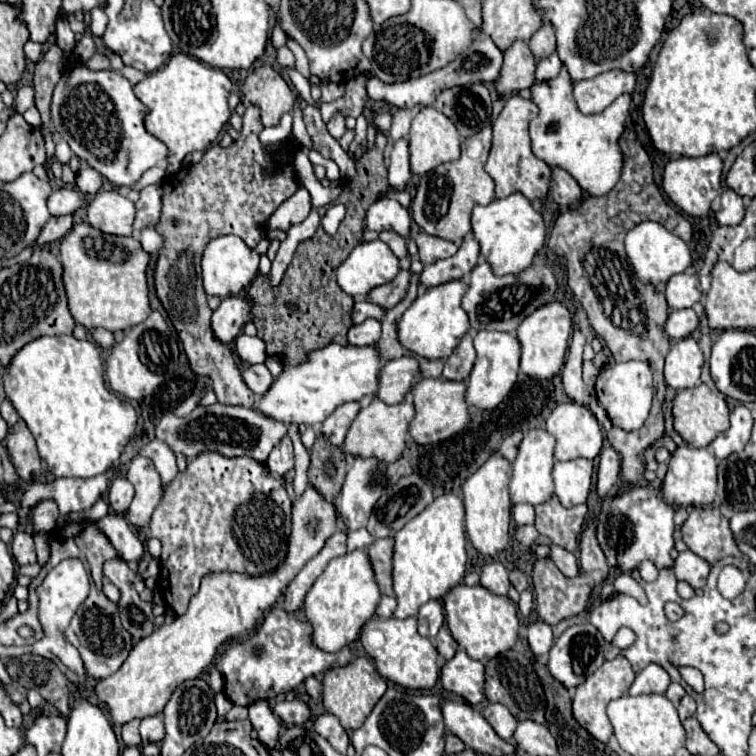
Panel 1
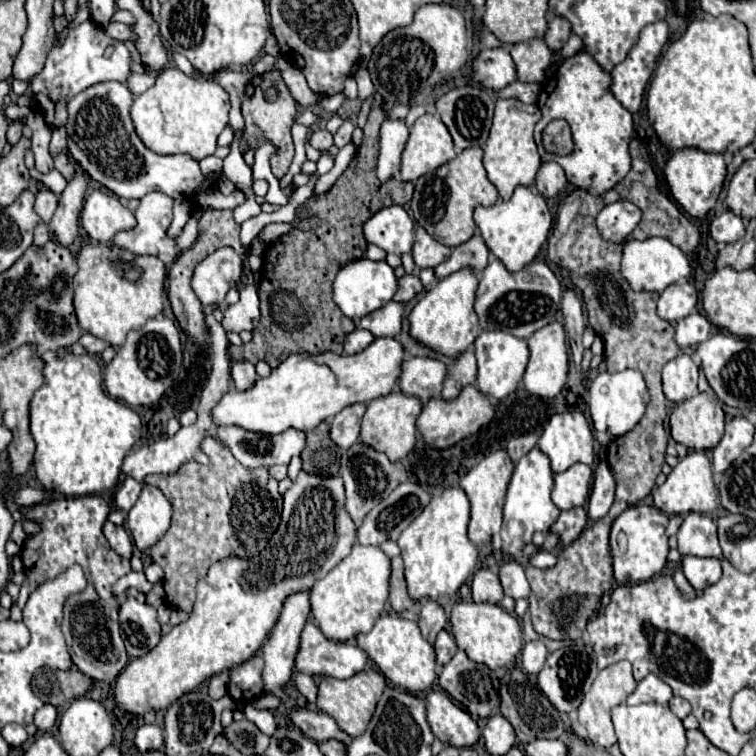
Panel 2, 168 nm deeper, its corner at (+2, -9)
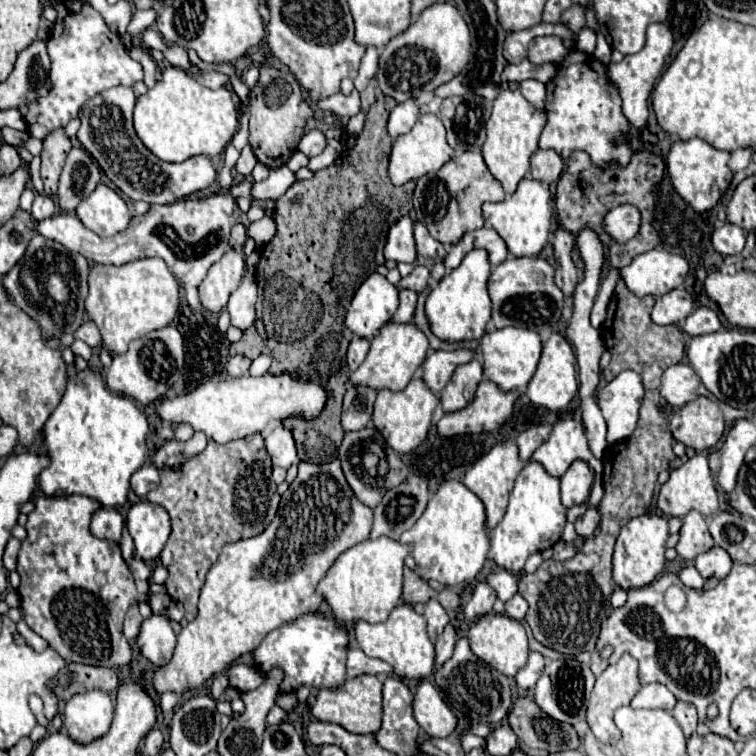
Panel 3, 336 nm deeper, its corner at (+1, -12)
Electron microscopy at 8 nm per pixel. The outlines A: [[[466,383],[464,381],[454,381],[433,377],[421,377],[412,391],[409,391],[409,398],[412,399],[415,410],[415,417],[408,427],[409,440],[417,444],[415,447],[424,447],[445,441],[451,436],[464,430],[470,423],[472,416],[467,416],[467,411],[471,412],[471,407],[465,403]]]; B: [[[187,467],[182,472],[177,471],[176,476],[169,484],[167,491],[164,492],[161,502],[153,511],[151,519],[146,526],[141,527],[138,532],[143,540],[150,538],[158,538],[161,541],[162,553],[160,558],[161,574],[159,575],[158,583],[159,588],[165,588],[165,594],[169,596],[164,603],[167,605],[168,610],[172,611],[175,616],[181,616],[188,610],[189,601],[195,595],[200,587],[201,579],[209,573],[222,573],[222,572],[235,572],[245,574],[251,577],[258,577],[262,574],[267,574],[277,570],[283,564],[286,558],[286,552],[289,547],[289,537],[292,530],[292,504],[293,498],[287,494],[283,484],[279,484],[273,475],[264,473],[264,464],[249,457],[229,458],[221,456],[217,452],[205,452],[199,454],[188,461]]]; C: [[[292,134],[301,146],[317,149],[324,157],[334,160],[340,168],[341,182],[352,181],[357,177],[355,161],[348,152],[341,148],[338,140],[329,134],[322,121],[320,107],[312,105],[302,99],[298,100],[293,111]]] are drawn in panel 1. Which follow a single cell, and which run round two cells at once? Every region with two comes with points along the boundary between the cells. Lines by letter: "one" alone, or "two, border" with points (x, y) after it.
A: one
B: one
C: two, border (308, 103), (301, 111), (312, 147)

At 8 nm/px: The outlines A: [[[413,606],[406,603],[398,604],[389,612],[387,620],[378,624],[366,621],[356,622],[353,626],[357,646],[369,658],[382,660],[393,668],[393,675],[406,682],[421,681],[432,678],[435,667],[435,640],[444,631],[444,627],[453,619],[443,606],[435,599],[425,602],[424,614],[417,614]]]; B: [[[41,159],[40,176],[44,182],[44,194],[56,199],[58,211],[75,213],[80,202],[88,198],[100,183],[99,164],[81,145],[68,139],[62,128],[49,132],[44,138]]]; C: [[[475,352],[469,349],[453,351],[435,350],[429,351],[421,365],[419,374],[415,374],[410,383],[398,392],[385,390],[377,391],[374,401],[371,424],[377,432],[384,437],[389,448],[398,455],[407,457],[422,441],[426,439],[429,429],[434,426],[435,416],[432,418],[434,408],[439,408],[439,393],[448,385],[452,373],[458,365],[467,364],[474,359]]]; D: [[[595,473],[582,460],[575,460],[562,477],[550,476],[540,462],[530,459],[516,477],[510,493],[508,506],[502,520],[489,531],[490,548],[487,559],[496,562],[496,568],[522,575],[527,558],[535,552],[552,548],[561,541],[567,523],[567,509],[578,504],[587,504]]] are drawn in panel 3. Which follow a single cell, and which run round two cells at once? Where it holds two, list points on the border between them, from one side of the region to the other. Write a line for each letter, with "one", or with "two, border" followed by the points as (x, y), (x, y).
A: two, border (423, 614), (427, 636), (434, 643)
B: two, border (74, 143), (65, 157), (54, 197)
C: two, border (419, 373), (421, 380), (438, 395)
D: two, border (559, 479), (560, 503), (566, 509)

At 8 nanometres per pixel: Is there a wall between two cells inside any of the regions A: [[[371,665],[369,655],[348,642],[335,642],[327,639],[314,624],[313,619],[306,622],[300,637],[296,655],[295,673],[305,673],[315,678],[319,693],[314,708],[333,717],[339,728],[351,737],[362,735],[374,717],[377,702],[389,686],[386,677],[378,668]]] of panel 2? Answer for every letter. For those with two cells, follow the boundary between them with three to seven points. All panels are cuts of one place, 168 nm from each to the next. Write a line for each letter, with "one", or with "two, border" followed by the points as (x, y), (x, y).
A: two, border (370, 666), (347, 678), (334, 678), (327, 675), (318, 677)

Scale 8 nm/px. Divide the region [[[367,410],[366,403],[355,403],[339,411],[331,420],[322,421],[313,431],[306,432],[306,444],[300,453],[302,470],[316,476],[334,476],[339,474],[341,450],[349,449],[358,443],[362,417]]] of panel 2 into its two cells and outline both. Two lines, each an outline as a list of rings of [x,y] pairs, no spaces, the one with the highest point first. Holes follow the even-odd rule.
[[[355,403],[339,411],[330,420],[331,439],[341,450],[358,443],[362,417],[366,410],[366,403]]]
[[[330,420],[322,421],[313,431],[306,432],[306,444],[300,453],[302,470],[316,476],[339,474],[341,449],[330,436]]]

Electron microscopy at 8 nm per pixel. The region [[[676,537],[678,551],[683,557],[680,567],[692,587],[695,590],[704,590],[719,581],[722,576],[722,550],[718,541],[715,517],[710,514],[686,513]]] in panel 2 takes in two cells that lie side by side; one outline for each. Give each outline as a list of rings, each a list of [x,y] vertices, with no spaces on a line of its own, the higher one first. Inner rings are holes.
[[[686,513],[676,534],[678,551],[682,557],[715,557],[722,560],[716,520],[713,515]]]
[[[685,556],[680,567],[695,590],[704,590],[722,576],[722,560],[715,557]]]

